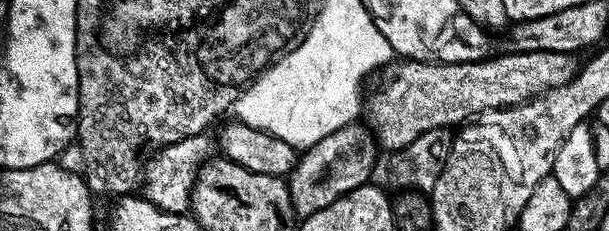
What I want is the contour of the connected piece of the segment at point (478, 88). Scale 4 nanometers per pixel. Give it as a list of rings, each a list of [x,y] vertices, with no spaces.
[[[511,50],[505,51],[505,56],[493,55],[491,58],[483,60],[475,60],[474,62],[462,62],[461,64],[430,64],[427,60],[410,60],[407,58],[401,59],[400,64],[393,63],[392,77],[384,84],[384,92],[376,92],[372,97],[367,97],[366,100],[366,116],[368,112],[368,120],[366,119],[367,127],[371,128],[372,135],[375,136],[377,145],[381,149],[392,148],[391,150],[399,150],[406,146],[410,146],[412,142],[420,134],[425,134],[428,130],[435,128],[451,129],[452,124],[455,126],[463,125],[465,122],[471,121],[473,118],[480,115],[481,112],[490,112],[494,108],[513,108],[515,104],[525,104],[528,100],[533,100],[536,96],[542,96],[545,92],[550,92],[555,89],[566,86],[571,80],[575,80],[578,75],[577,57],[570,52],[514,52]]]

